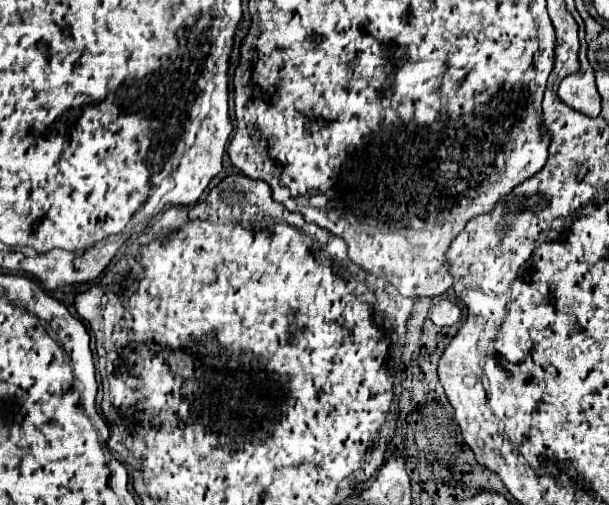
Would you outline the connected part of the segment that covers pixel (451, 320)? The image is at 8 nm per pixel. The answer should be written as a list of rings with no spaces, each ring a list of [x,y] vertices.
[[[449,299],[439,301],[437,305],[431,307],[431,321],[439,327],[457,325],[461,321],[461,309],[455,303],[451,303]]]

